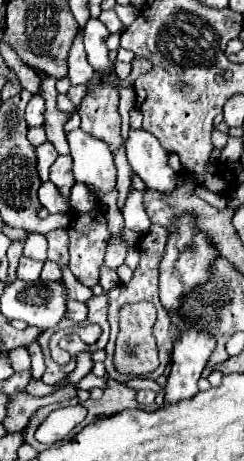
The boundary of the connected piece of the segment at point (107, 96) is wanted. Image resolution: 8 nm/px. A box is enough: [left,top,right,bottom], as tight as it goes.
[78,76,124,152]

